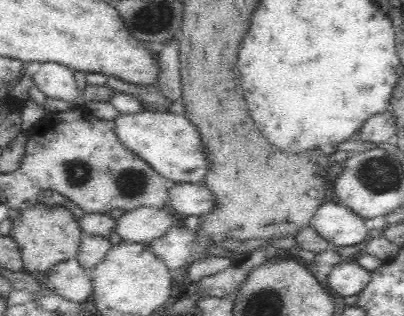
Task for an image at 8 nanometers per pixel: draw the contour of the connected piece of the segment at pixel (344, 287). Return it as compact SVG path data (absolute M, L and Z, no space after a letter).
M340 262L327 276L330 288L340 296L357 295L370 282L371 271L357 262Z

